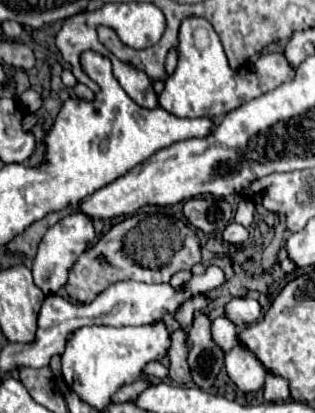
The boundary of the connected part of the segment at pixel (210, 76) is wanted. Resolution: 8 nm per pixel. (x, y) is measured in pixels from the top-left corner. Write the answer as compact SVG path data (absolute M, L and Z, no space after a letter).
M186 17L178 31L178 67L166 79L166 87L158 101L162 109L176 117L216 117L276 89L278 85L294 79L294 75L294 67L290 67L282 53L266 53L252 61L252 65L242 65L240 71L232 69L214 27L202 17Z

